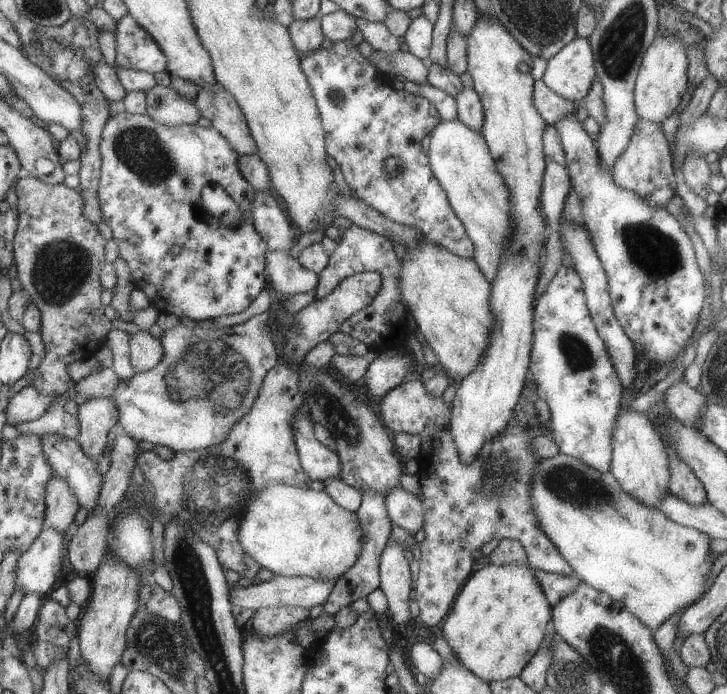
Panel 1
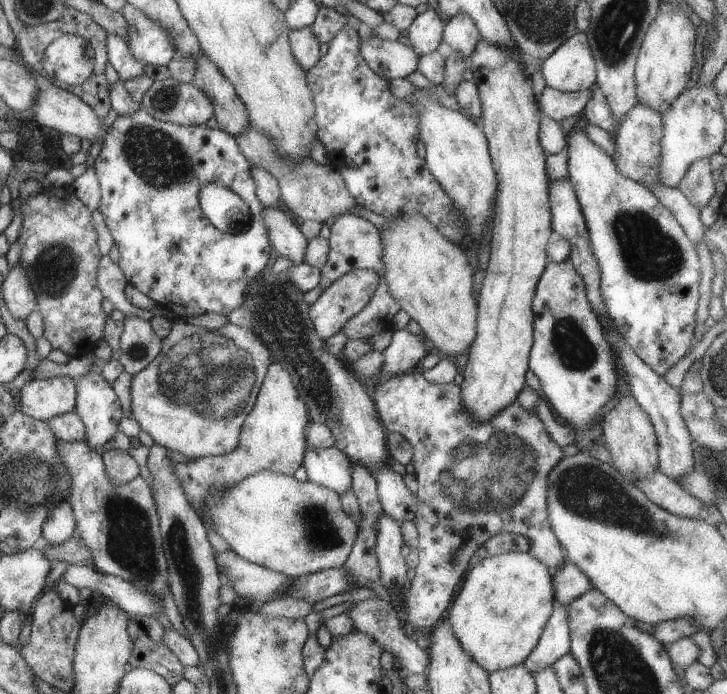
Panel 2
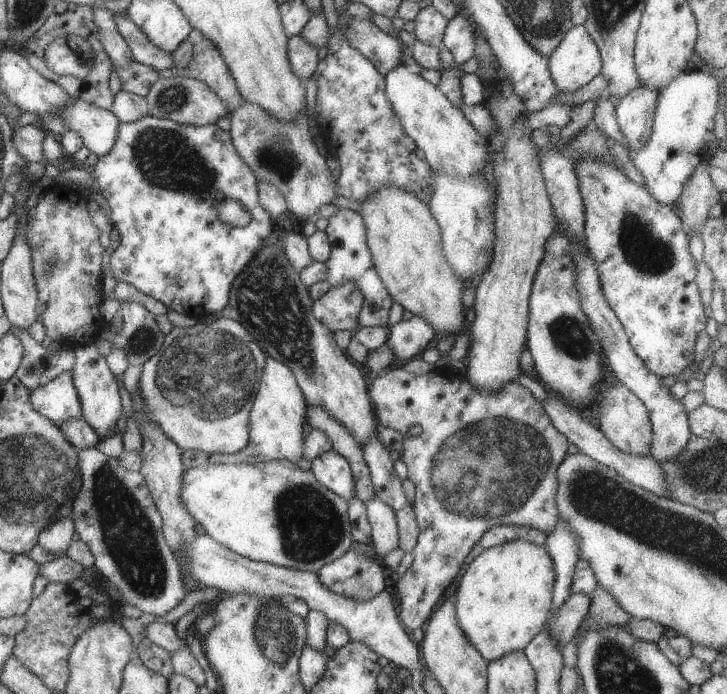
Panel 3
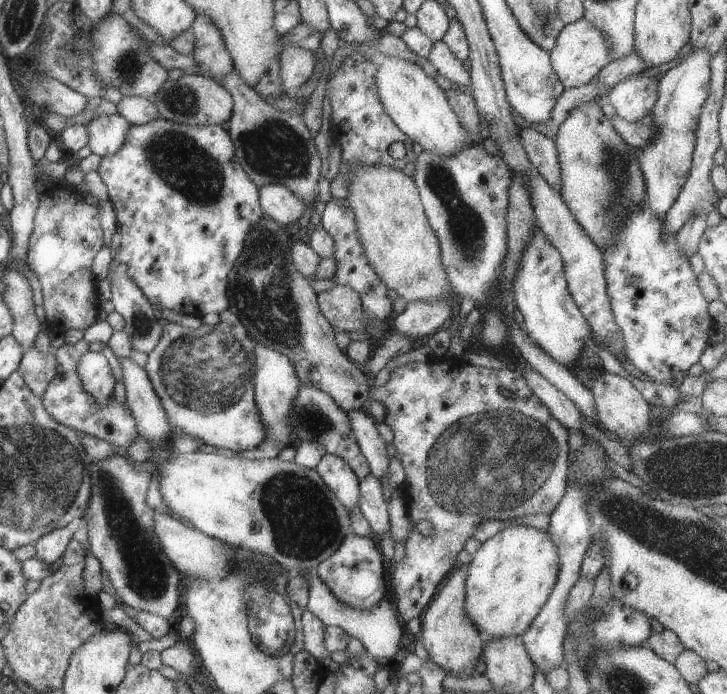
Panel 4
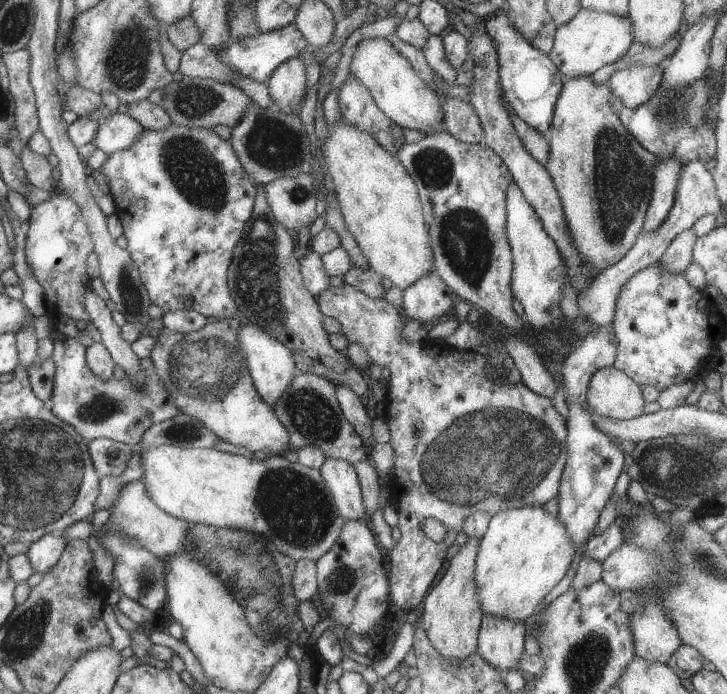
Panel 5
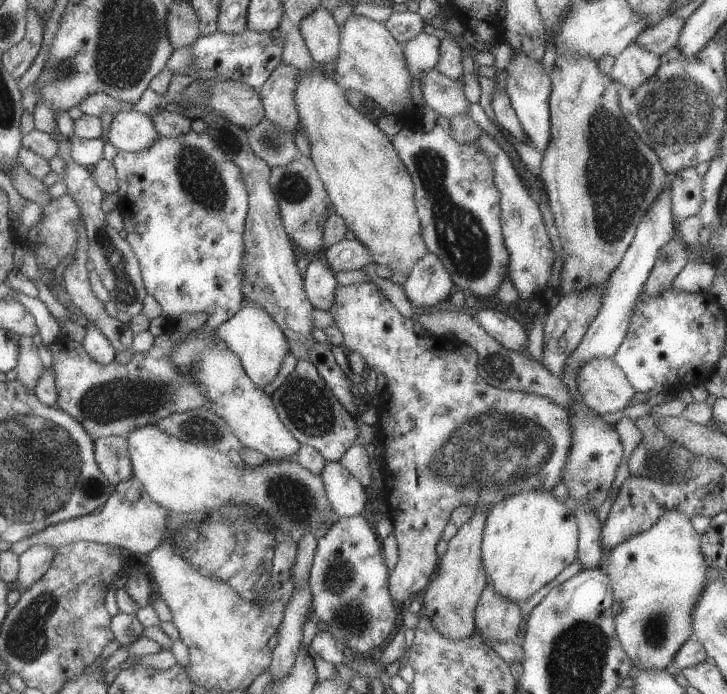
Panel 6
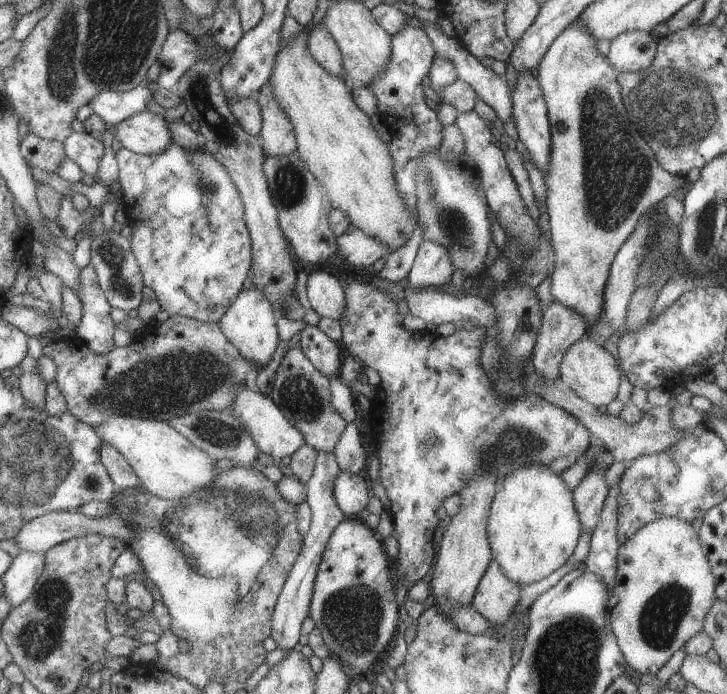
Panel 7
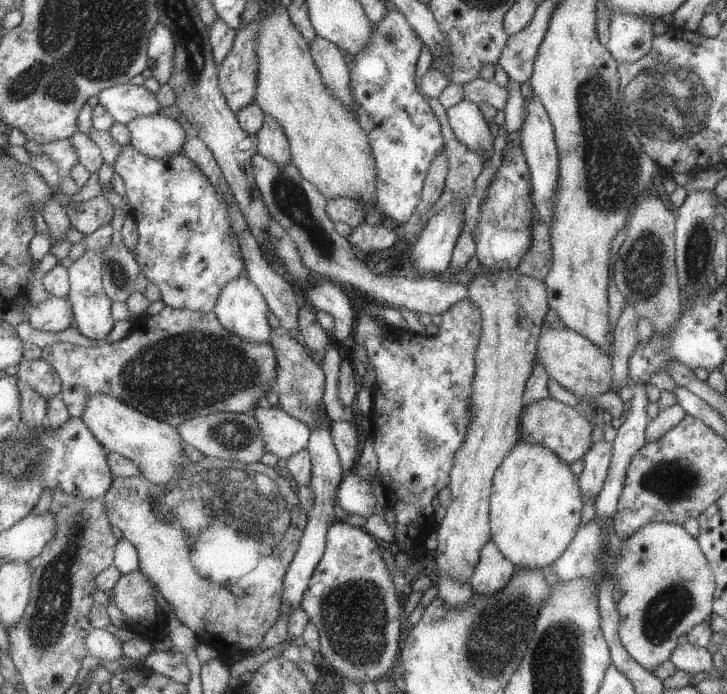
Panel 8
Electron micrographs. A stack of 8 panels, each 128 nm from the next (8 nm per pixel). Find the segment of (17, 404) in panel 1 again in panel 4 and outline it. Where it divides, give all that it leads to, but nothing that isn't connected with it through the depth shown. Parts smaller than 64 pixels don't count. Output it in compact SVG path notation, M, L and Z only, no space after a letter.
M82 339L74 345L64 344L54 352L58 368L56 376L50 381L48 388L41 396L44 408L56 422L66 425L78 433L86 433L91 437L105 440L113 447L121 446L127 449L139 437L136 421L127 404L122 406L116 402L114 396L111 397L107 405L96 404L94 399L84 392L83 384L77 375L77 360L88 348L89 344Z

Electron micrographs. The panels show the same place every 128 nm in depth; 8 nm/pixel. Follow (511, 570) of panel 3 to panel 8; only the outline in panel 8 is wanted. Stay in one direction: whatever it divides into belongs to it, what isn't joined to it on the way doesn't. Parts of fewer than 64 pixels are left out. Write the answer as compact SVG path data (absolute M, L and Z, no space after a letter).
M520 441L506 455L496 469L490 501L491 540L498 550L518 569L550 570L554 561L569 548L574 540L580 518L582 518L583 496L579 487L579 476L570 471L568 463L560 460L553 452L538 444Z

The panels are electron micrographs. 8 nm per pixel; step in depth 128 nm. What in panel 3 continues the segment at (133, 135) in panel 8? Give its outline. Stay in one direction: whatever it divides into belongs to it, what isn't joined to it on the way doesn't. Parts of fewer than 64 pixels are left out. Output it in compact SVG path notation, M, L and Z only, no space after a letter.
M73 98L71 102L55 114L62 118L70 131L77 132L92 154L98 157L108 154L117 137L119 118L111 110L101 109L85 100Z

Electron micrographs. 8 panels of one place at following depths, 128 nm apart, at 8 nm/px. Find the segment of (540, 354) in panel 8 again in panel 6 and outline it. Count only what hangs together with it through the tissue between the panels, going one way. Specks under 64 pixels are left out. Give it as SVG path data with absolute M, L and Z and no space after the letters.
M594 358L580 364L576 384L582 402L598 415L624 410L637 400L638 393L612 358Z

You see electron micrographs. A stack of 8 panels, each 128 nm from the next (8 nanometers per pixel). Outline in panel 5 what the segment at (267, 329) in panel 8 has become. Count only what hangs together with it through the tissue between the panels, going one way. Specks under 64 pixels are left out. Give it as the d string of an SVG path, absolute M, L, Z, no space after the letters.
M241 324L240 342L242 352L246 354L246 363L248 363L248 376L254 381L254 386L266 404L275 408L280 397L284 394L294 377L297 375L296 366L292 351L289 351L279 340L272 338L266 331L257 326L257 324Z

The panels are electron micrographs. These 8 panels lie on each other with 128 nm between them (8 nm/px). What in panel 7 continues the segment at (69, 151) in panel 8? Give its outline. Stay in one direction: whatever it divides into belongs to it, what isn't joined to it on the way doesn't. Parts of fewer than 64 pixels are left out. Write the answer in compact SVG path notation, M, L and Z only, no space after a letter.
M32 131L21 139L21 151L30 168L38 167L52 173L66 157L63 143L40 138Z

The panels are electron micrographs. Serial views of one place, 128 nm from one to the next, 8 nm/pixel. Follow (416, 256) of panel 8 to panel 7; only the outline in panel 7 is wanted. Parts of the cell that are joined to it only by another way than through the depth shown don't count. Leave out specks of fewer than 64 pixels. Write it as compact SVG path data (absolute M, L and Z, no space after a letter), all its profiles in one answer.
M423 240L406 286L410 289L445 286L451 282L454 271L448 251L435 242Z

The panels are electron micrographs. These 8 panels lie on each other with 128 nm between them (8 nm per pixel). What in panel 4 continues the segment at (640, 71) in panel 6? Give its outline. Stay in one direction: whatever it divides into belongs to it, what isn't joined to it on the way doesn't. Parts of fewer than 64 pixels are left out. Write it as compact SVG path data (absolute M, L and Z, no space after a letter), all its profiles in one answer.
M640 73L620 81L610 88L611 92L608 94L608 102L615 106L618 116L626 119L626 122L637 123L645 116L652 113L652 109L656 104L659 91L659 82L653 79L654 73Z

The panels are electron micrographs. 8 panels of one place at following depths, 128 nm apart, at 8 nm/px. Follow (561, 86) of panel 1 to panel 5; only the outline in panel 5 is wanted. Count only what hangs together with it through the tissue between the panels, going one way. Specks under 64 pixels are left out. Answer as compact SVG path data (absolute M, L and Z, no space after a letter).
M580 9L570 22L558 26L549 57L568 79L590 77L606 64L615 63L633 43L630 17L617 17L608 13Z

